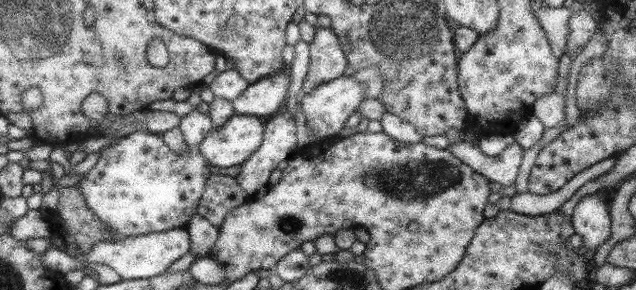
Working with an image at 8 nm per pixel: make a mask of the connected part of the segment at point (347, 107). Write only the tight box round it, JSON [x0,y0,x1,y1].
[300,76,365,141]

